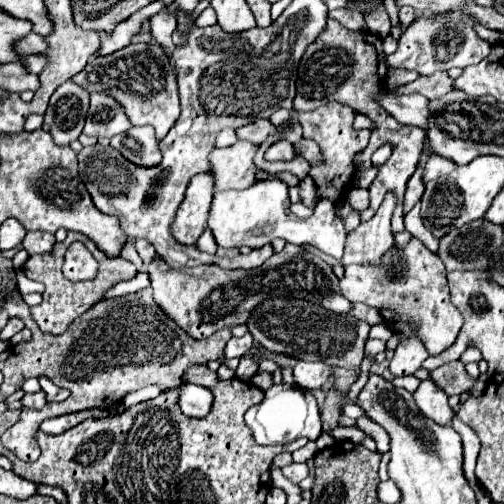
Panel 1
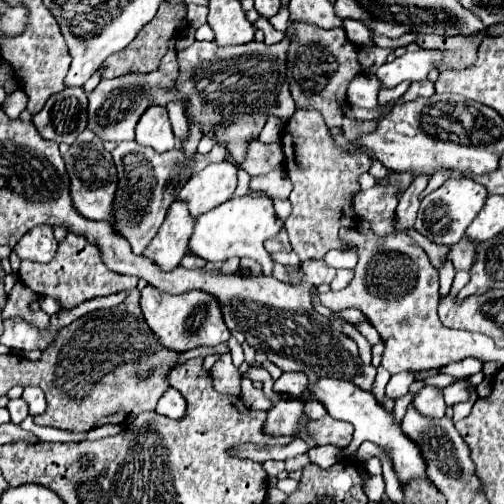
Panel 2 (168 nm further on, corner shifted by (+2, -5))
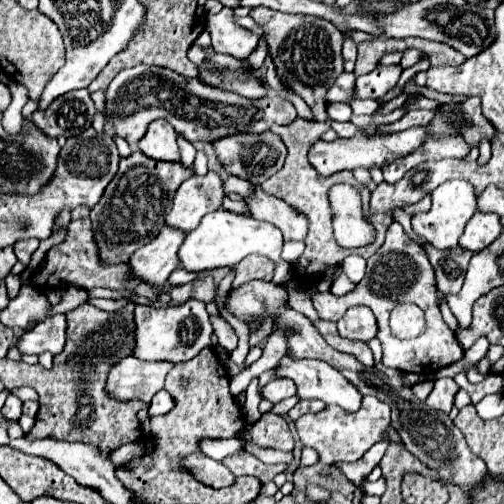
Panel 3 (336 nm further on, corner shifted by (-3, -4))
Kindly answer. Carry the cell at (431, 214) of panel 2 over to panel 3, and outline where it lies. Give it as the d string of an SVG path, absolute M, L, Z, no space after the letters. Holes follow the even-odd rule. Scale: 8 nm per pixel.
M449 180L433 190L431 208L423 214L415 214L411 218L411 224L419 238L431 242L439 250L447 250L447 248L459 246L459 238L465 230L465 224L475 212L477 212L477 194L475 194L473 184L469 184L467 180Z

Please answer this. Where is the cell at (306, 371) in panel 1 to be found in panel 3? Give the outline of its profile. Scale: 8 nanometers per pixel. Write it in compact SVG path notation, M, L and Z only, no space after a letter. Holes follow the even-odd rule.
M275 378L275 380L271 380L271 382L261 390L261 394L263 394L267 400L271 400L273 404L277 404L277 402L289 398L289 396L295 396L295 392L297 392L297 386L295 386L295 382L289 380L289 378Z

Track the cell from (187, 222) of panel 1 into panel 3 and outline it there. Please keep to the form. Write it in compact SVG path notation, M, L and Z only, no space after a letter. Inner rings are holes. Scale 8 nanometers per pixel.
M163 226L163 230L143 248L139 248L131 260L131 274L139 280L151 284L167 282L169 274L179 266L179 246L185 240L185 232L181 228Z

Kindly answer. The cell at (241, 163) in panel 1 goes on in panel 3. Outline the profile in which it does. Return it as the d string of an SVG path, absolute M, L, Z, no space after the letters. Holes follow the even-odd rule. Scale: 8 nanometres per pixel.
M207 172L205 176L191 176L179 186L167 224L191 232L193 228L197 228L197 224L205 214L221 208L223 198L225 188L219 172Z

